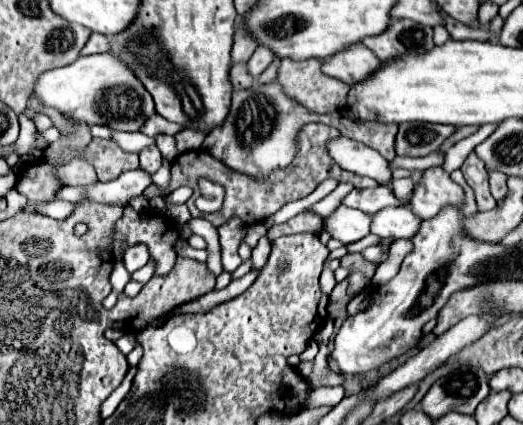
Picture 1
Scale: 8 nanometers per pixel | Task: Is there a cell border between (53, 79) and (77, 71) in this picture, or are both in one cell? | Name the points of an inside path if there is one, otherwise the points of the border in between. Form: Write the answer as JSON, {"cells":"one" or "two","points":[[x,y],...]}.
{"cells":"one","points":[[65,78]]}

